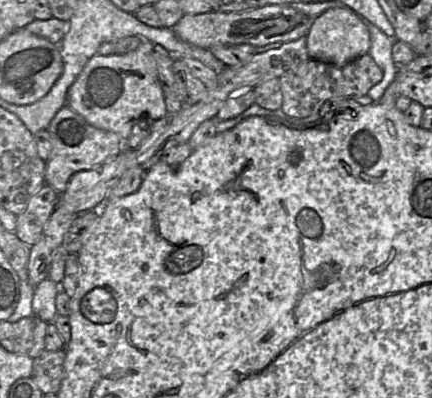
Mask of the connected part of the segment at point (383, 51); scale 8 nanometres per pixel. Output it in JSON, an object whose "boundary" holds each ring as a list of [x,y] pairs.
{"boundary":[[[365,20],[371,38],[369,54],[383,73],[382,80],[374,85],[367,93],[373,100],[378,101],[384,94],[386,88],[395,79],[398,68],[392,59],[392,47],[395,39],[388,37],[378,27]]]}

